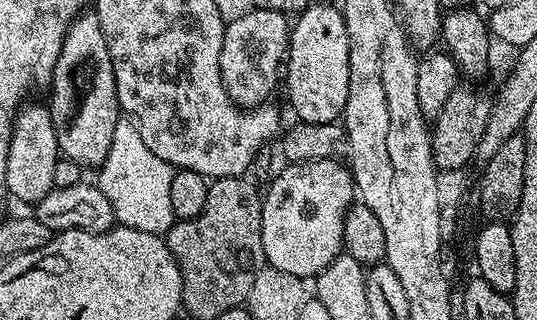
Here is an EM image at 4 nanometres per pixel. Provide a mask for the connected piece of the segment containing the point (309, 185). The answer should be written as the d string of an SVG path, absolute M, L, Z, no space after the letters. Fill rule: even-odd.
M335 158L288 163L262 195L262 245L267 266L308 281L341 254L344 215L354 202L352 172Z

